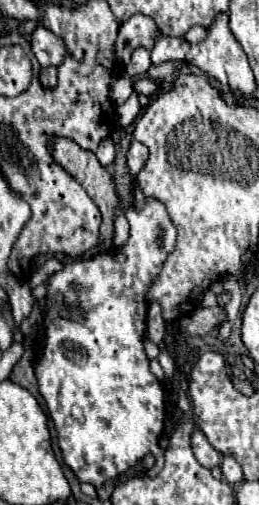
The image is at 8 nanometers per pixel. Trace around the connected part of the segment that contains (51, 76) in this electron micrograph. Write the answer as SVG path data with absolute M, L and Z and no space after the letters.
M49 66L49 68L43 68L41 70L41 76L39 76L41 84L45 88L53 88L57 84L57 68L55 66Z

